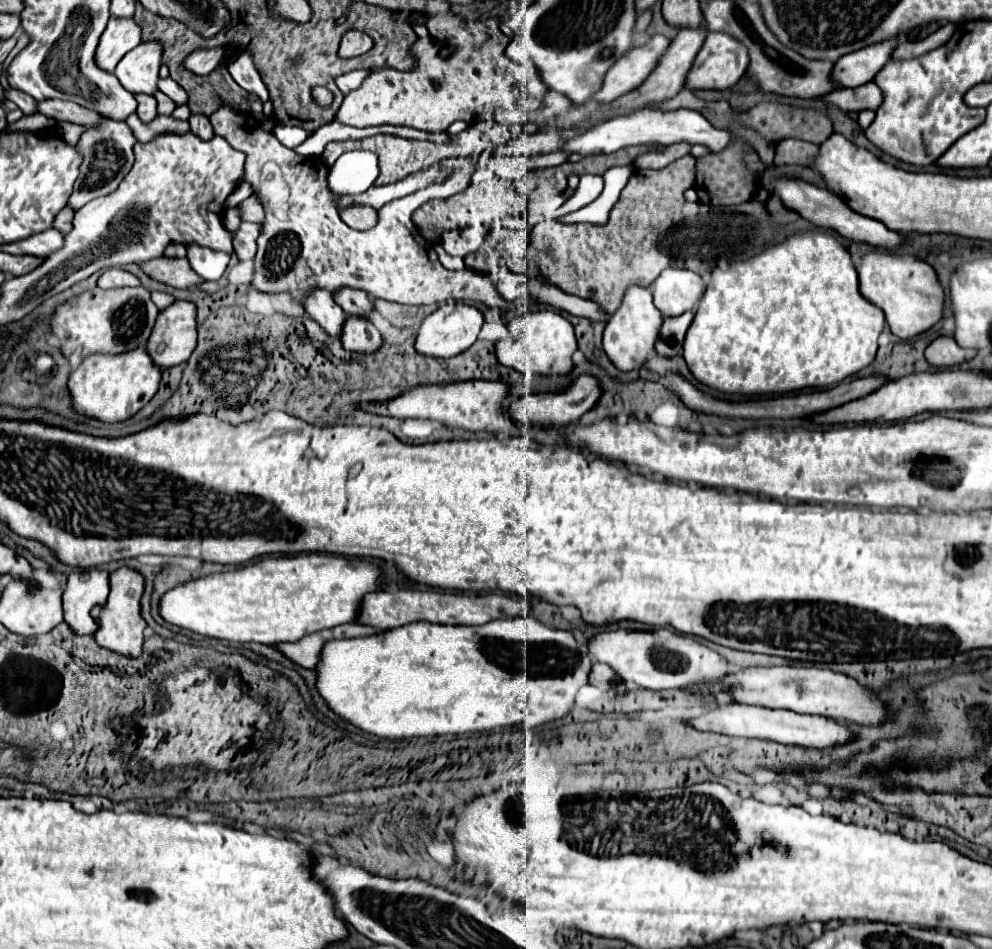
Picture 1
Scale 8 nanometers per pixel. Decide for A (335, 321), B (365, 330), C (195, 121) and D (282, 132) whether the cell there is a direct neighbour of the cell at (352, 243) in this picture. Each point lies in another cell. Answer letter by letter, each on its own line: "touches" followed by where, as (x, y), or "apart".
A: touches (331, 295)
B: touches (358, 315)
C: touches (211, 124)
D: touches (281, 142)

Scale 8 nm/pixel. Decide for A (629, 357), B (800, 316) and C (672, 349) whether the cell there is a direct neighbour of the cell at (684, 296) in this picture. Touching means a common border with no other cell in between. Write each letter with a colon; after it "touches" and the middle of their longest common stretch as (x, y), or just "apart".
A: touches (654, 303)
B: touches (700, 298)
C: touches (678, 314)

